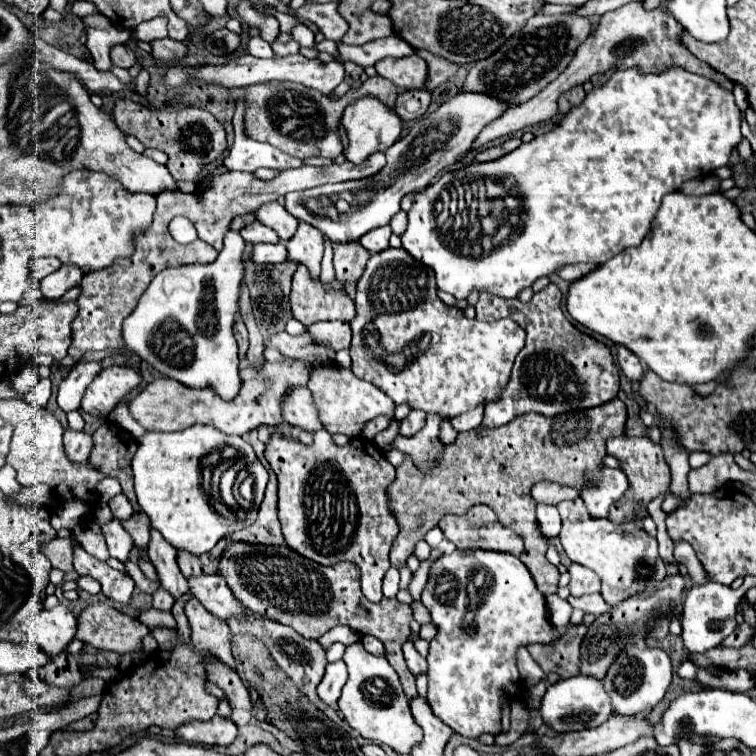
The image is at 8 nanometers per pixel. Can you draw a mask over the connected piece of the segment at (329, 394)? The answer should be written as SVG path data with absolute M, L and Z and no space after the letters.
M336 365L314 367L312 381L308 381L308 389L312 391L320 421L324 423L328 433L344 433L348 437L356 437L360 435L360 425L368 419L376 419L378 415L394 415L396 405L392 403L392 399L388 399L378 387L372 387L372 383L356 379L350 369L338 369Z

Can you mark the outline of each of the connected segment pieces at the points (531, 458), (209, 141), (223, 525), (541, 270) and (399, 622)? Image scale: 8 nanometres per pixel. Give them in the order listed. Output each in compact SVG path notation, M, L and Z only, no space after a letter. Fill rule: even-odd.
M614 399L612 403L604 403L594 409L584 409L576 413L564 413L556 417L544 417L540 413L524 413L516 419L512 419L506 425L488 429L488 427L476 427L472 431L458 433L458 439L454 445L446 445L444 449L444 463L436 467L436 471L430 471L428 475L416 471L412 463L406 461L396 469L396 479L388 487L388 507L392 515L396 515L400 533L392 545L390 551L390 563L392 567L400 569L406 559L412 555L414 545L424 539L424 535L438 525L438 521L444 515L464 515L472 505L484 503L494 509L502 525L514 529L516 533L524 535L524 552L520 555L520 561L528 567L532 573L532 579L536 581L536 587L544 593L556 593L558 589L558 569L552 567L544 557L544 539L540 539L540 531L536 531L536 503L530 495L530 489L538 481L555 481L561 485L575 488L578 492L584 487L582 473L594 471L602 467L602 459L606 457L606 439L624 435L624 423L626 423L626 407L620 399Z
M118 99L114 121L124 135L134 135L144 147L160 149L168 155L168 171L176 181L196 181L202 167L214 161L226 149L224 127L204 109L196 107L160 107L146 109L130 99Z
M194 425L178 433L146 433L138 439L138 451L132 459L132 473L138 505L150 517L152 529L160 531L160 535L178 551L188 551L192 555L204 555L212 551L212 547L220 539L228 539L234 531L252 525L256 521L256 511L262 503L264 489L268 483L268 471L262 467L262 463L254 455L254 449L244 439L224 435L214 427L204 425ZM226 445L232 445L236 451L246 455L248 471L254 477L252 509L248 511L246 521L238 523L228 523L220 513L216 513L208 505L206 493L202 489L202 457Z
M676 67L658 75L642 75L636 69L616 71L606 85L592 89L580 107L574 107L568 115L564 115L554 131L538 135L530 143L522 143L516 151L496 161L472 163L464 167L464 181L500 181L512 197L522 199L526 217L510 241L500 243L488 255L478 259L464 257L464 253L456 247L442 247L434 203L440 199L442 189L457 178L450 172L430 183L424 191L416 193L408 211L408 227L400 235L402 247L416 261L436 273L438 289L454 295L456 299L466 299L474 289L480 293L488 291L490 295L502 299L516 299L526 287L532 287L536 279L550 277L566 265L580 261L606 263L620 251L638 247L650 231L650 223L660 207L660 199L678 191L684 181L724 167L728 163L730 151L740 141L740 109L736 107L732 93L712 85L710 79Z
M230 543L220 559L218 571L230 591L244 607L268 615L292 629L296 629L306 639L320 639L328 629L336 625L346 625L362 635L374 635L384 643L386 659L398 673L408 699L416 697L416 679L408 671L402 655L402 645L410 635L412 609L396 599L382 599L380 603L370 603L360 591L360 569L350 561L340 561L334 567L320 567L296 555L290 547L260 547L246 543Z

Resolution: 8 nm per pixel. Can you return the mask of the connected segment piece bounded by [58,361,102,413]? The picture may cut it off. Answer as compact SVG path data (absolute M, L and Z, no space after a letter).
M80 361L72 367L72 371L62 379L58 385L58 405L62 411L76 411L80 409L80 401L84 391L94 381L94 377L102 371L98 361Z

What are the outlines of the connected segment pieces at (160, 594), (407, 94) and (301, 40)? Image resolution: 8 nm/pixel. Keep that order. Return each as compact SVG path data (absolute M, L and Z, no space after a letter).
M160 589L160 591L154 593L154 609L170 611L172 605L174 605L174 599L172 599L172 595L168 595L164 589Z
M404 91L396 99L394 111L402 121L414 121L420 119L430 105L430 91Z
M303 23L297 24L292 31L293 35L297 35L297 43L301 47L307 47L316 50L315 34Z

